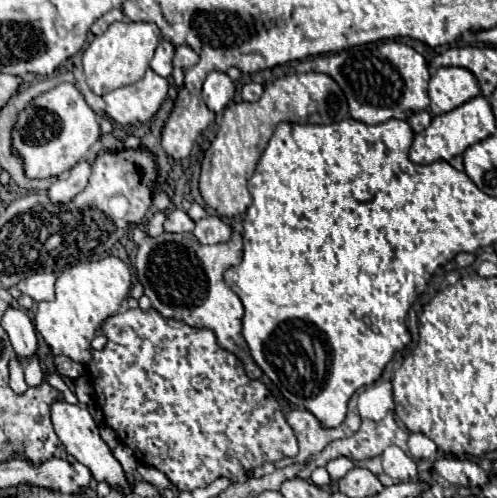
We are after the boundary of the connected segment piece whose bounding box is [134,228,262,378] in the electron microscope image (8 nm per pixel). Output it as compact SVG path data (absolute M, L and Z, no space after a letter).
M140 228L134 230L134 242L138 244L138 254L136 254L136 272L138 272L138 280L144 286L144 294L150 298L152 308L156 308L162 316L166 318L174 318L180 322L186 322L188 326L194 328L208 328L216 334L218 344L236 354L238 360L242 362L246 374L250 378L260 378L262 370L256 366L256 362L252 360L246 340L242 338L242 316L244 316L244 306L240 302L240 298L224 284L224 270L230 266L236 266L242 260L242 236L240 234L232 234L232 238L228 242L222 244L214 244L214 246L206 246L200 244L192 232L186 234L160 234L158 238L150 238L146 232L142 232Z

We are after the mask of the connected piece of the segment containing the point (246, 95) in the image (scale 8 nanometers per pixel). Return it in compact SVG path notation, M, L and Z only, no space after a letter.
M250 82L250 84L244 84L244 86L242 86L240 96L242 96L242 100L244 100L244 102L258 102L258 98L260 98L262 90L264 90L264 88L262 88L262 84Z

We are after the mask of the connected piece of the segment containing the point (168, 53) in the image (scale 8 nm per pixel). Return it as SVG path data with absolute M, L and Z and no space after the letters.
M160 40L158 48L156 48L156 54L150 62L150 68L160 74L162 78L168 78L170 72L172 72L172 56L174 56L174 46L166 40Z

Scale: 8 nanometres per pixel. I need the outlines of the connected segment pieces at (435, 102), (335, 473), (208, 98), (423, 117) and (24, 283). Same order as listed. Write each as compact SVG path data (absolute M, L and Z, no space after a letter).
M438 68L428 84L432 116L446 114L478 96L478 80L466 68Z
M344 456L334 458L334 460L330 460L330 464L326 464L326 470L328 470L328 474L330 474L332 480L340 480L352 468L354 468L352 460L350 458L344 458Z
M210 72L202 88L202 98L210 110L214 110L216 114L222 112L234 98L232 80L224 72Z
M416 112L414 116L410 116L408 118L408 124L412 126L412 130L414 132L422 132L424 128L428 128L430 126L430 120L432 120L432 116L430 116L430 112Z
M32 274L24 280L18 282L18 290L22 294L28 294L34 302L44 302L44 300L52 300L54 298L54 282L56 276L54 274Z

